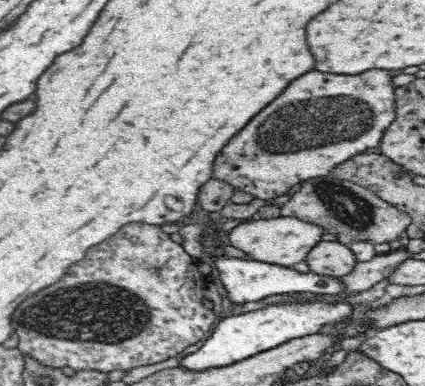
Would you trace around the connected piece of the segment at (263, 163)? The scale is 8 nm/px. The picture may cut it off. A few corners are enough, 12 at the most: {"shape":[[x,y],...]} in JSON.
{"shape":[[384,69],[310,71],[224,145],[211,177],[268,200],[379,145]]}

